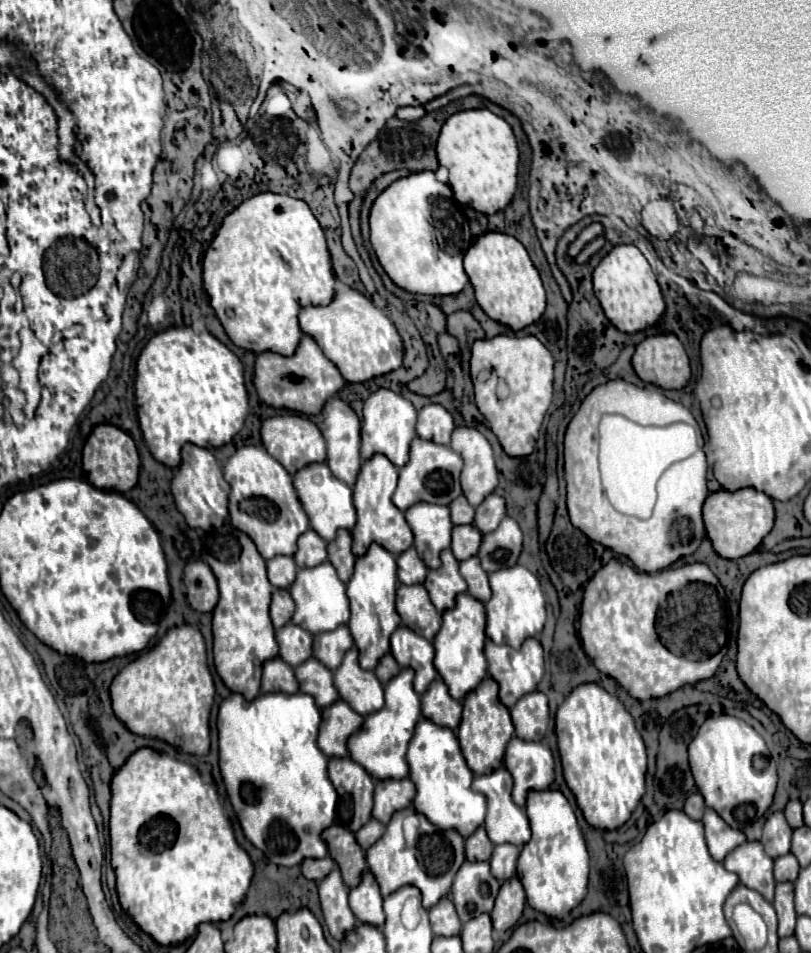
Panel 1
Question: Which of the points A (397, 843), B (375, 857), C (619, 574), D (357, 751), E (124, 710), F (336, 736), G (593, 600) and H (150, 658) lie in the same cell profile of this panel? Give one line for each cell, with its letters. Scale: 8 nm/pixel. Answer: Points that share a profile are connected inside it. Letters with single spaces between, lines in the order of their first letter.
A B
C G
D
E H
F

